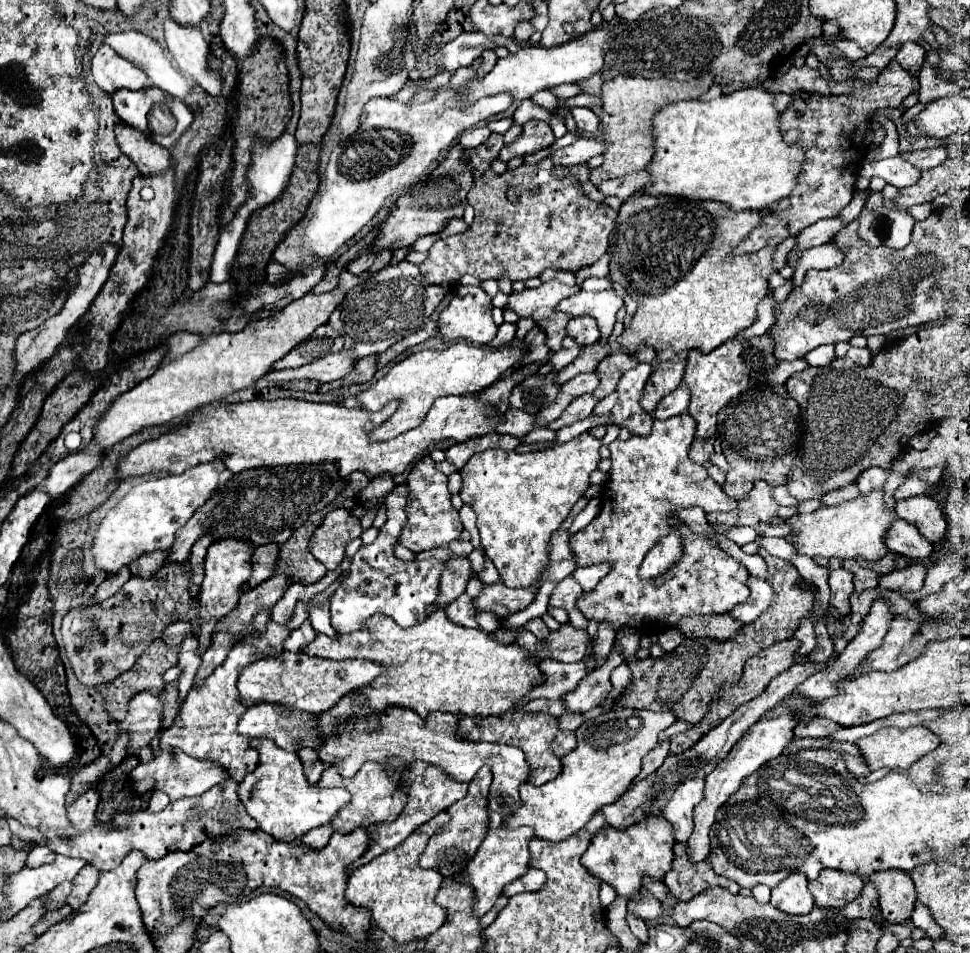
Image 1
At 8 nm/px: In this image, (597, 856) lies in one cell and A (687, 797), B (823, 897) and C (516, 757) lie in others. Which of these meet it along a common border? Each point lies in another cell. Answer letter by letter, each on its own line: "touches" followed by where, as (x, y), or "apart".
A: touches (672, 827)
B: apart
C: apart

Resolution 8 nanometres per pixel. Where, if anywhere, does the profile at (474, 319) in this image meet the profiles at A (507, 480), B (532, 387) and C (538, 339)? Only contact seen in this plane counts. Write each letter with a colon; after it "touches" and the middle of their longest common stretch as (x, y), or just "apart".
A: apart
B: apart
C: apart

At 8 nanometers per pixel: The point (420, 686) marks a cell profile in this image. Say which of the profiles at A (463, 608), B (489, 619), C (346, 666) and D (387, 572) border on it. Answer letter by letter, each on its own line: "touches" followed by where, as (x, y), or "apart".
A: touches (456, 623)
B: touches (483, 629)
C: touches (352, 658)
D: touches (386, 615)

